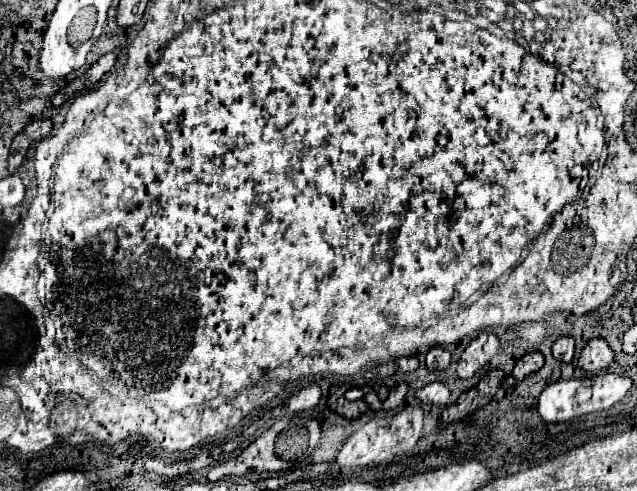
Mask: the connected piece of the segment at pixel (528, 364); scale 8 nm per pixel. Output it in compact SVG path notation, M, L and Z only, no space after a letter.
M530 352L530 354L526 354L524 358L518 360L518 364L514 366L512 376L514 376L516 382L520 382L520 380L524 380L526 376L538 372L538 370L542 368L542 364L544 364L544 356L542 356L540 352Z

